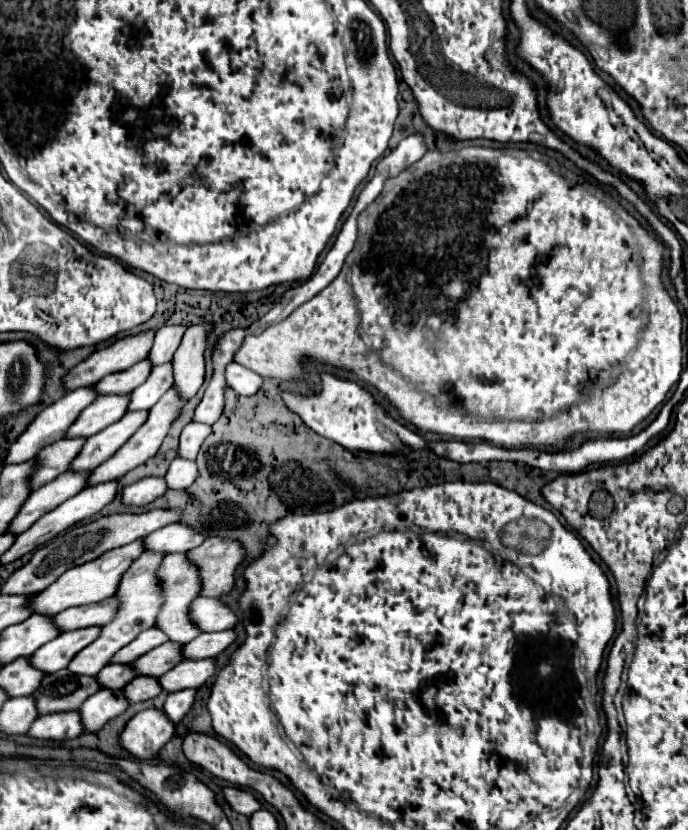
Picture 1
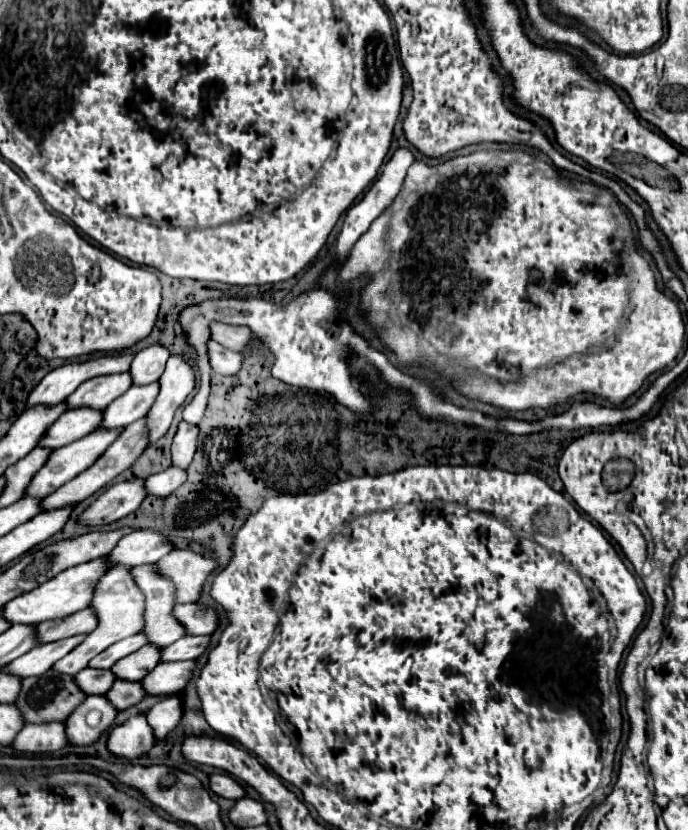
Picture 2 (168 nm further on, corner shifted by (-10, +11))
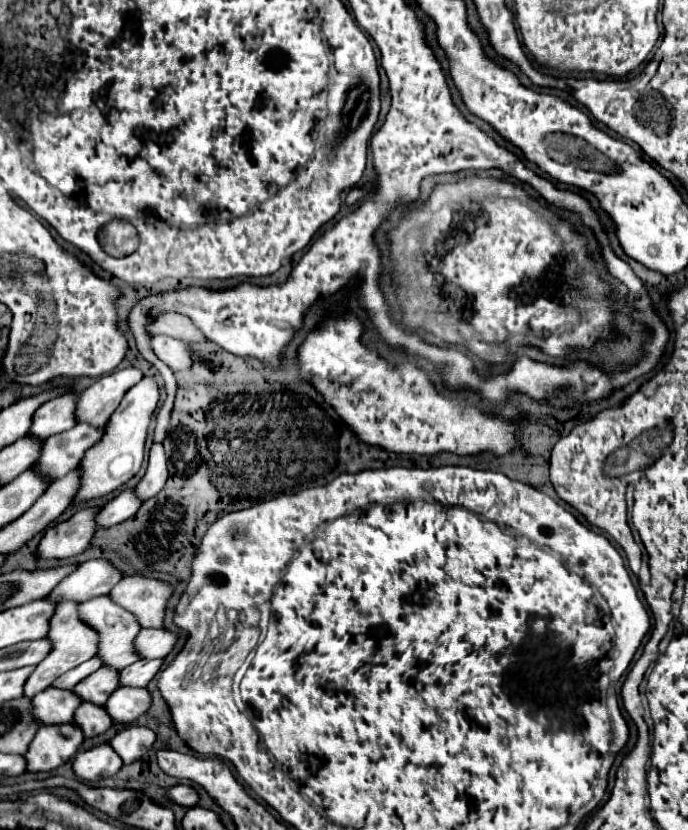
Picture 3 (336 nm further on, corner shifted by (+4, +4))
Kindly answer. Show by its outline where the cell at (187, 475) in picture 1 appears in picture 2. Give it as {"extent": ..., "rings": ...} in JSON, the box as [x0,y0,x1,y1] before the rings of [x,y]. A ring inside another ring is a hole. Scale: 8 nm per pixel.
{"extent":[144,467,186,497],"rings":[[[168,467],[166,471],[160,471],[156,475],[150,475],[144,481],[144,489],[148,497],[168,497],[174,489],[178,489],[184,483],[186,471],[176,469],[176,467]]]}

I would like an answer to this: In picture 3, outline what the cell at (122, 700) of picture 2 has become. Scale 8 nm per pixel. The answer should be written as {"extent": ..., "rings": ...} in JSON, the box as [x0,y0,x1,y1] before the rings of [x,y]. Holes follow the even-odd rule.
{"extent":[74,702,112,736],"rings":[[[88,702],[80,704],[80,708],[74,714],[74,722],[84,730],[86,736],[102,734],[112,726],[110,716],[106,716],[106,708]]]}

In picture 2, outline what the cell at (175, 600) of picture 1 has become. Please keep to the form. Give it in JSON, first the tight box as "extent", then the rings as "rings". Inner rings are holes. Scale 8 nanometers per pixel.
{"extent":[130,565,184,649],"rings":[[[142,565],[140,569],[132,569],[130,575],[146,597],[142,633],[148,643],[160,649],[172,645],[172,641],[178,641],[184,635],[180,623],[172,617],[172,585],[168,587],[164,577],[156,577],[156,565]]]}

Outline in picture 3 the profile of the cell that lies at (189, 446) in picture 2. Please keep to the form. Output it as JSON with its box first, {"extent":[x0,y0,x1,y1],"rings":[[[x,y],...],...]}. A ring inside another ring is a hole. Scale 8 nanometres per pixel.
{"extent":[136,444,168,500],"rings":[[[152,444],[148,470],[146,470],[144,478],[140,480],[140,484],[136,486],[136,492],[144,500],[152,498],[164,488],[166,480],[168,480],[168,460],[166,460],[166,454],[164,454],[164,446]]]}

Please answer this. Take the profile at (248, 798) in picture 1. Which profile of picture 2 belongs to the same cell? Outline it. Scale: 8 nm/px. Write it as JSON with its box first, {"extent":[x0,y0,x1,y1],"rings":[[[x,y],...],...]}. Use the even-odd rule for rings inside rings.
{"extent":[210,775,244,799],"rings":[[[210,775],[210,791],[224,799],[240,799],[244,797],[244,789],[230,775]]]}

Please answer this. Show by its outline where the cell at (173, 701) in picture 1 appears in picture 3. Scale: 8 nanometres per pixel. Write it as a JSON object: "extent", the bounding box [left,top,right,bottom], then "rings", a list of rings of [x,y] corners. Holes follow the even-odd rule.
{"extent":[110,724,156,764],"rings":[[[130,724],[120,730],[112,740],[110,746],[120,754],[124,764],[138,760],[144,752],[148,752],[156,742],[156,734],[148,726]]]}

